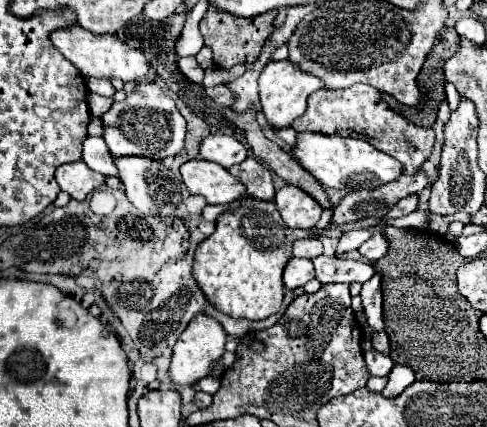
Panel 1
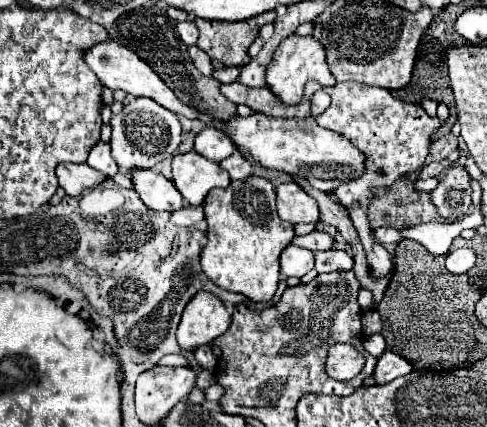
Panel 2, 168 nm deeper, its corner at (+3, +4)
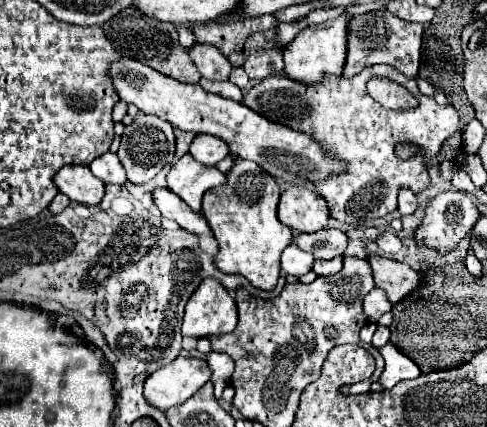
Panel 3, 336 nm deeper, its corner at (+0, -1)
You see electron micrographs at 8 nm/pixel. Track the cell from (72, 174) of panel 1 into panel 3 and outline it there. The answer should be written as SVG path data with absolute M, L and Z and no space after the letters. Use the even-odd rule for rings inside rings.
M65 165L55 175L55 185L71 201L83 205L97 205L103 199L105 183L97 179L85 165Z

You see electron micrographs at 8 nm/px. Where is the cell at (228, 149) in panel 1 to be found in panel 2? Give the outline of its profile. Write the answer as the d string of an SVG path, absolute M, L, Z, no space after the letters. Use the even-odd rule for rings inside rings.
M206 126L196 138L194 138L194 150L214 162L220 162L224 158L228 158L234 152L234 144L230 142L230 138L226 138L226 134L222 134L220 130L214 130L212 126Z

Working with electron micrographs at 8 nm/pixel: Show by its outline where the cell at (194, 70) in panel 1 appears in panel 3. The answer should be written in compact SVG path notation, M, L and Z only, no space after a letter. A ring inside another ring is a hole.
M193 45L189 49L193 63L197 65L199 73L207 81L225 81L233 69L233 65L221 55L215 45Z

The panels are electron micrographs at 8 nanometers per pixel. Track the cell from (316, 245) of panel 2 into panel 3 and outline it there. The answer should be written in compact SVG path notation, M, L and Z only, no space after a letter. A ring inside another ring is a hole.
M321 229L315 233L301 233L293 239L293 245L313 253L317 259L333 259L343 255L347 241L347 235L339 229Z

